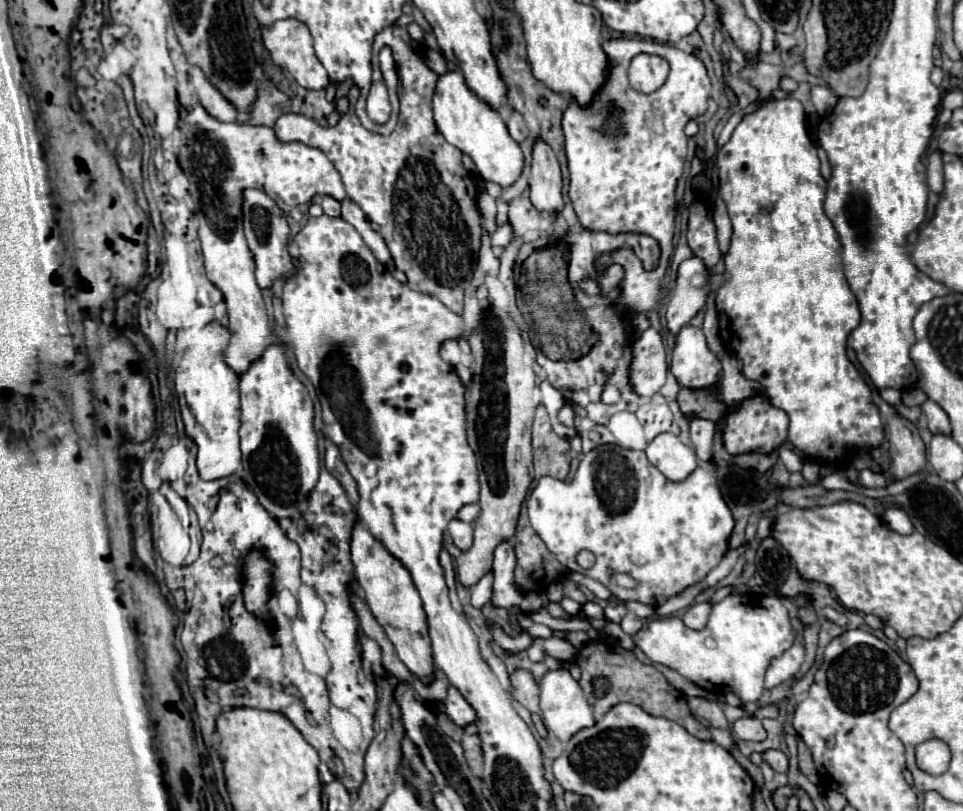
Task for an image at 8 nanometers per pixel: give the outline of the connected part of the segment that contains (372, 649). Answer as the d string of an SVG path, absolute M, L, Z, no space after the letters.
M362 638L362 640L360 640L360 650L362 650L362 658L372 664L372 672L374 672L376 676L386 676L386 672L384 672L384 668L382 668L380 646L378 646L374 640L370 640L370 638Z

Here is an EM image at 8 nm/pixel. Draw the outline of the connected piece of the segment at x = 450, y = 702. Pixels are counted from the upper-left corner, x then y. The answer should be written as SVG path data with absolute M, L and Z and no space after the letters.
M450 686L448 688L448 696L444 700L444 706L446 706L446 714L458 724L458 726L468 726L476 720L476 714L474 714L474 708L466 702L466 698L462 698L462 694Z

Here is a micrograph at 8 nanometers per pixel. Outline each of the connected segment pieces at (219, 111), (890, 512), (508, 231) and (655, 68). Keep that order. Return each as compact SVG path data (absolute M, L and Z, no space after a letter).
M198 66L190 68L190 80L194 84L198 102L204 106L204 110L212 118L218 118L220 122L236 122L238 112L234 110L234 106L206 80L206 76L202 74L202 70Z
M886 508L882 512L882 520L886 522L886 526L890 526L898 534L910 534L914 530L910 518L900 508Z
M506 222L492 236L492 244L494 246L506 246L510 240L512 240L512 226L510 226L510 222Z
M638 54L630 64L630 84L638 92L654 92L666 82L668 68L662 56Z

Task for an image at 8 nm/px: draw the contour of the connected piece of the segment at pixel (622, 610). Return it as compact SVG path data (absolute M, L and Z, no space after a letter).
M608 602L608 606L604 608L604 616L608 618L608 620L612 620L612 622L620 622L622 620L622 616L626 614L626 606L624 604L618 604L618 602Z

